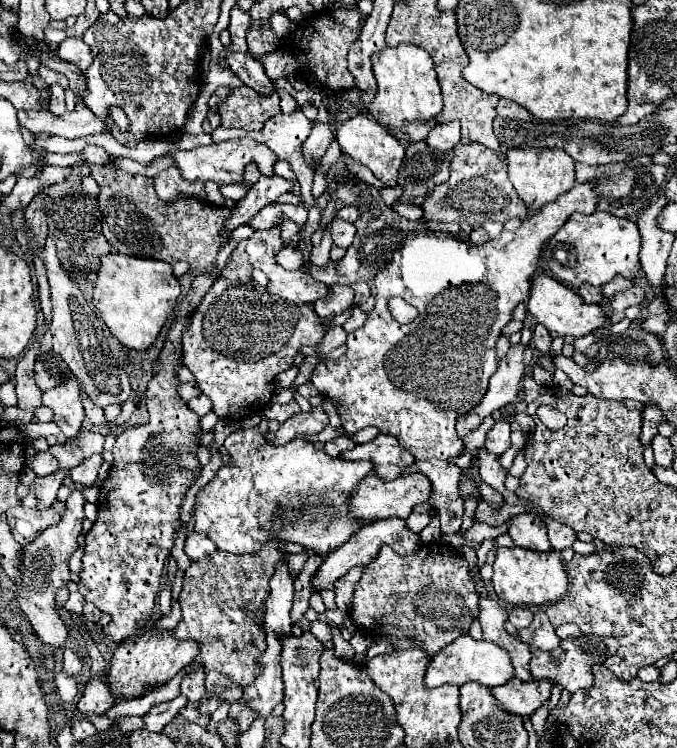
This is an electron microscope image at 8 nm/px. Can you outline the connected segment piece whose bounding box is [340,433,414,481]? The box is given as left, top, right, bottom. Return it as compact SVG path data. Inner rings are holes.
M380 433L380 437L376 437L374 441L344 451L340 457L348 461L358 461L358 459L372 461L374 463L372 471L384 481L396 479L402 473L402 467L414 461L414 457L398 443L398 439L394 439L394 435L384 435L384 433Z

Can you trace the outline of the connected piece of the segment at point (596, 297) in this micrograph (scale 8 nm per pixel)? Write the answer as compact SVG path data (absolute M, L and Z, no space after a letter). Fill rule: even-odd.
M582 285L578 289L578 295L586 301L586 303L594 303L594 305L604 305L604 295L600 287L592 287L592 285Z

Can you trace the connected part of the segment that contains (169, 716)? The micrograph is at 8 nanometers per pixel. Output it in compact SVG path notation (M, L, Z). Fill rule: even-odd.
M176 697L172 701L166 701L166 703L160 703L156 707L152 707L146 715L144 715L144 723L146 727L144 729L150 729L150 731L162 731L178 713L180 709L184 707L184 697Z

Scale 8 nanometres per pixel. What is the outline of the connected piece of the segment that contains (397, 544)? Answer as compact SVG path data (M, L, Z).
M400 517L380 519L378 523L364 525L364 527L360 527L360 531L352 533L350 539L344 545L340 545L330 555L326 555L324 563L320 565L318 573L312 579L312 585L314 585L316 591L320 591L320 589L334 589L334 581L336 579L340 579L342 575L346 575L348 569L354 567L354 565L368 565L378 555L378 551L380 551L382 545L390 545L398 555L406 555L406 553L412 553L420 544L420 535L414 533L414 531L410 531L410 527L406 525L406 521L400 519Z

